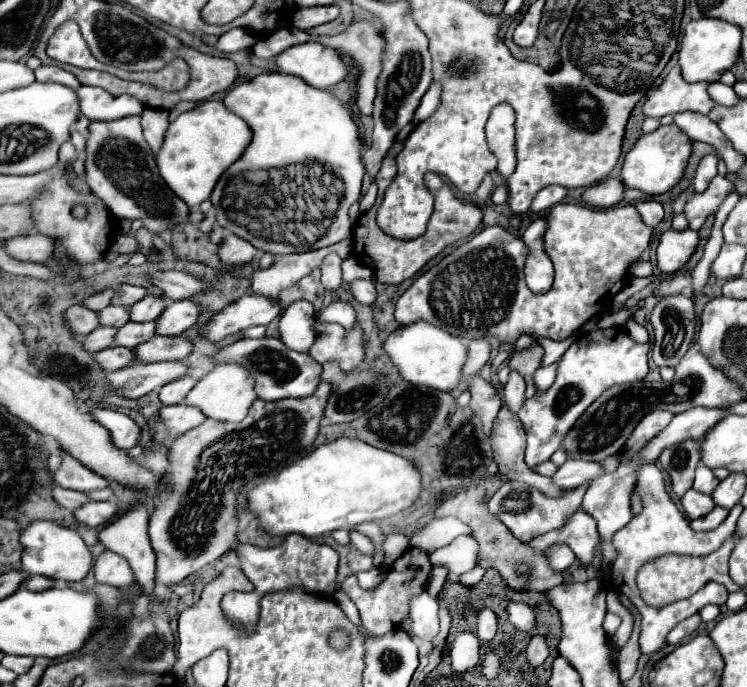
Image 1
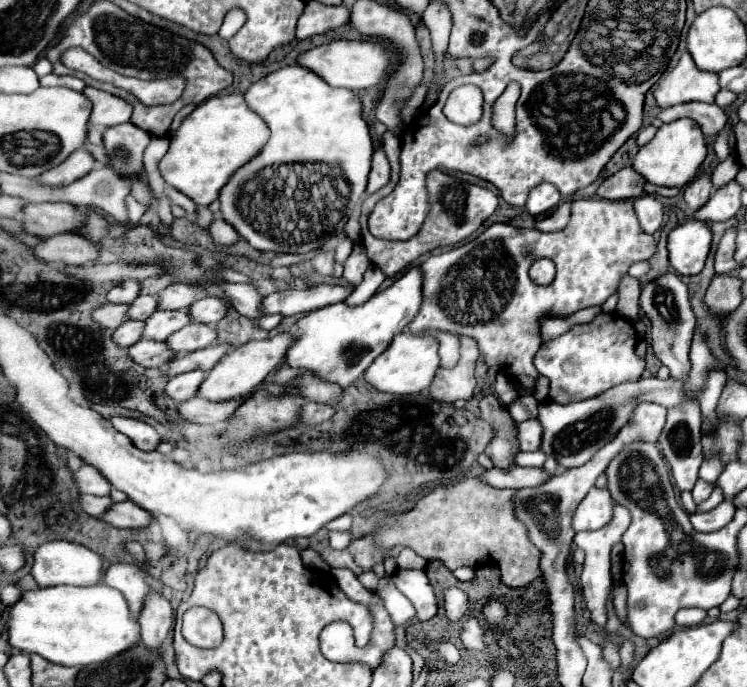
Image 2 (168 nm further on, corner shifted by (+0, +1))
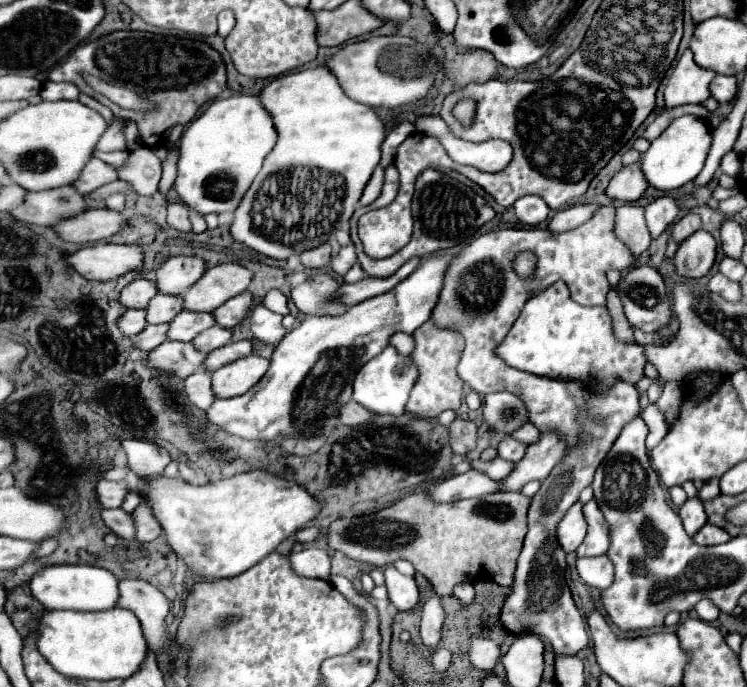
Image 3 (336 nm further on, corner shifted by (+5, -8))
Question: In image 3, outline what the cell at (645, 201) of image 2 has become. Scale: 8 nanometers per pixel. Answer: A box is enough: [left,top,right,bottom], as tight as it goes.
[616,204,652,254]

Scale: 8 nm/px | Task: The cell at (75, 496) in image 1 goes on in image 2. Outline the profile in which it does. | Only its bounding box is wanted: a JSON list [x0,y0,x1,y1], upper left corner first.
[79,495,113,517]

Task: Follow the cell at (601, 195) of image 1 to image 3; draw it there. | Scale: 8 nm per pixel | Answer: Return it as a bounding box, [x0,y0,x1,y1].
[606,164,648,202]

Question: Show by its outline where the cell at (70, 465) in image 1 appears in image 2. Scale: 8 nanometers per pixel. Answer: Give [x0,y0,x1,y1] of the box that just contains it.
[73,465,111,495]

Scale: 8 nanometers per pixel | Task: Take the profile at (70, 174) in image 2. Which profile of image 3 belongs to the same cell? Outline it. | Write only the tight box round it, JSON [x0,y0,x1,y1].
[72,158,118,194]

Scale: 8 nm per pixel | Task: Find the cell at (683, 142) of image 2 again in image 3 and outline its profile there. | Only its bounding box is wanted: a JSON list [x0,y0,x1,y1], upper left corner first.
[640,116,712,192]

